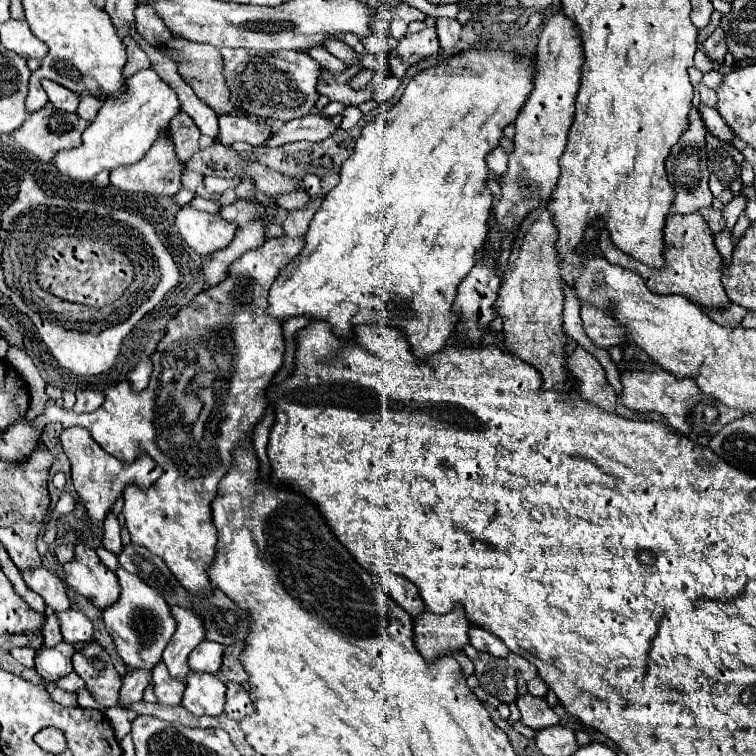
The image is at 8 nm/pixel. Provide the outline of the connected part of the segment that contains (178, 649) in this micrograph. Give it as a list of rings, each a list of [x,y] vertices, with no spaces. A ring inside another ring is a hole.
[[[171,606],[171,612],[177,620],[177,630],[163,652],[163,662],[175,680],[185,682],[185,676],[191,672],[187,658],[193,652],[193,648],[205,640],[205,628],[199,616],[191,610]]]

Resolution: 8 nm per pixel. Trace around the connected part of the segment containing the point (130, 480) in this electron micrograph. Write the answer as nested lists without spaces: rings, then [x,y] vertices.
[[[81,426],[65,428],[63,434],[61,434],[61,444],[63,444],[63,450],[65,450],[69,462],[71,462],[71,476],[73,476],[75,490],[81,496],[81,504],[87,508],[87,514],[89,514],[93,524],[99,524],[99,522],[105,520],[111,506],[123,494],[123,488],[127,484],[137,484],[139,488],[145,490],[153,484],[153,480],[157,480],[157,476],[161,472],[161,468],[157,468],[157,462],[151,456],[145,456],[145,454],[141,454],[137,458],[137,462],[117,460],[115,456],[107,454],[93,440],[93,436]]]

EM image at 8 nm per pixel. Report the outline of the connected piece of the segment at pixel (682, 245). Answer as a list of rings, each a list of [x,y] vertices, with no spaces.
[[[697,212],[695,214],[671,214],[667,218],[667,224],[665,224],[667,266],[663,270],[647,268],[643,262],[621,252],[617,246],[613,246],[613,242],[609,240],[609,234],[605,230],[601,230],[601,234],[599,234],[599,248],[611,264],[637,272],[645,280],[645,284],[651,288],[653,294],[681,294],[687,300],[691,300],[703,308],[729,308],[729,298],[721,284],[723,258],[721,258],[719,250],[715,248],[713,234],[711,234],[707,222]]]

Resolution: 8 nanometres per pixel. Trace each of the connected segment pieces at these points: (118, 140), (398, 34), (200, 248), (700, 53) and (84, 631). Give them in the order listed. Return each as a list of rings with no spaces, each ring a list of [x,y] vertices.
[[[153,68],[141,70],[125,80],[125,90],[109,98],[99,110],[97,118],[83,132],[83,144],[73,150],[61,150],[51,162],[61,174],[73,180],[91,180],[101,170],[115,170],[123,164],[133,164],[145,156],[159,132],[181,110],[177,94],[169,88]]]
[[[401,4],[401,6],[393,8],[391,16],[393,16],[393,20],[391,20],[391,38],[393,40],[401,40],[405,36],[409,22],[425,20],[425,14],[419,12],[417,8],[411,8],[409,4]]]
[[[183,206],[175,218],[175,226],[183,240],[199,254],[213,254],[227,248],[237,232],[237,224],[229,224],[217,214],[195,210],[193,206]]]
[[[699,48],[694,55],[694,66],[697,66],[701,72],[709,72],[709,70],[719,70],[723,74],[729,74],[733,70],[733,66],[727,66],[725,62],[715,62],[707,56],[707,52],[703,48]]]
[[[71,608],[71,610],[59,612],[57,616],[61,622],[61,634],[63,634],[65,642],[77,644],[77,642],[93,638],[93,624],[83,612]]]

